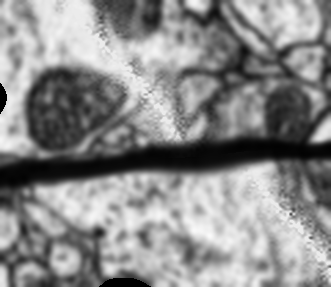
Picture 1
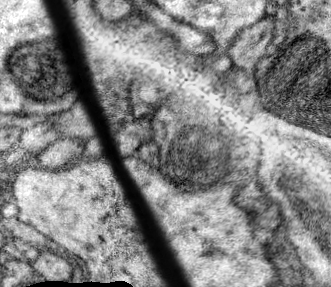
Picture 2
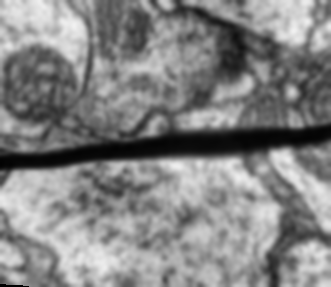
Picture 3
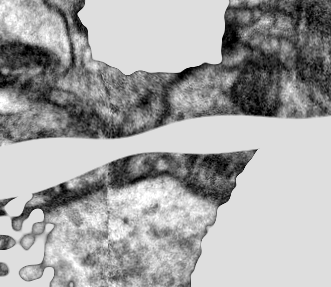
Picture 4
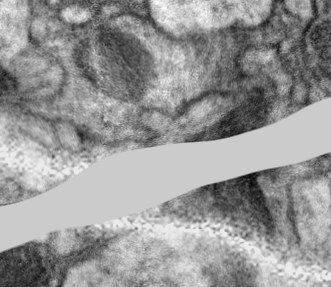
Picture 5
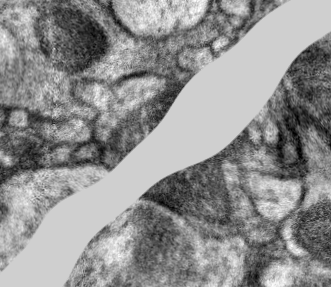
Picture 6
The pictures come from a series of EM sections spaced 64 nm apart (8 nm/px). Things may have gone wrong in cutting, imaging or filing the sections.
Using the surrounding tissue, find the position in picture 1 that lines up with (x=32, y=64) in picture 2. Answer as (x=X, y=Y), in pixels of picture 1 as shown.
(x=52, y=101)

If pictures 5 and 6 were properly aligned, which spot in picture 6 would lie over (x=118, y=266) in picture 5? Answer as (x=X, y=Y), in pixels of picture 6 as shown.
(x=17, y=203)

